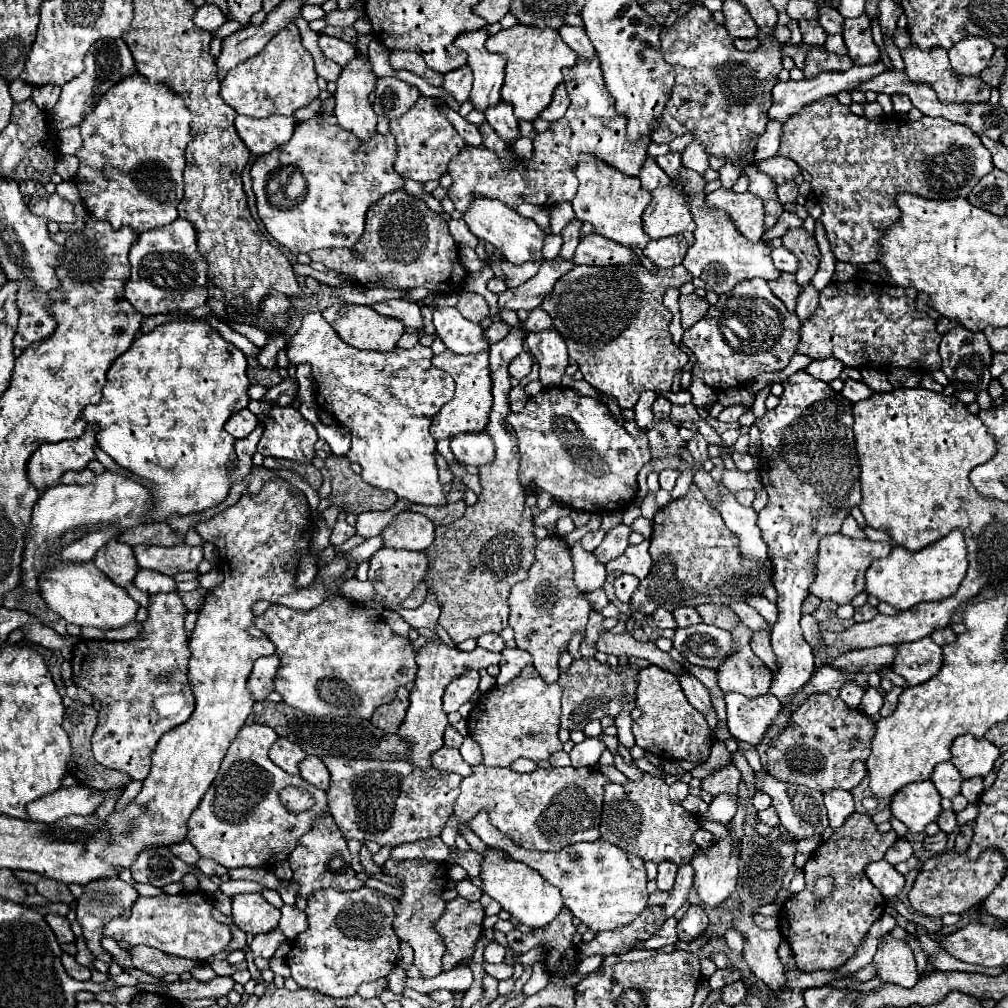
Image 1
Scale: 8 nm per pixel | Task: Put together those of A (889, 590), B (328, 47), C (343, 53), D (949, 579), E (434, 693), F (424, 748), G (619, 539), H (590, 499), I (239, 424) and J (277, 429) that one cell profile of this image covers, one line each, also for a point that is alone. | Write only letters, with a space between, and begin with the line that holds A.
A D
B C
E F
G
H
I
J

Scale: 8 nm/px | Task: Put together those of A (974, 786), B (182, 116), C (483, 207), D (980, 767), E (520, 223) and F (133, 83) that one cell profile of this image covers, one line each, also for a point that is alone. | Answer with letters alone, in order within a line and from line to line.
A
B F
C E
D

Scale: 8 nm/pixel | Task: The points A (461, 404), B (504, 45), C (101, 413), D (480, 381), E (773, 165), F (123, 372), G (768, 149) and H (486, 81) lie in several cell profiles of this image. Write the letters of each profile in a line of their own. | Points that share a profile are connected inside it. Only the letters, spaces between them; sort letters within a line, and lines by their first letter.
A D
B
C F
E
G
H

